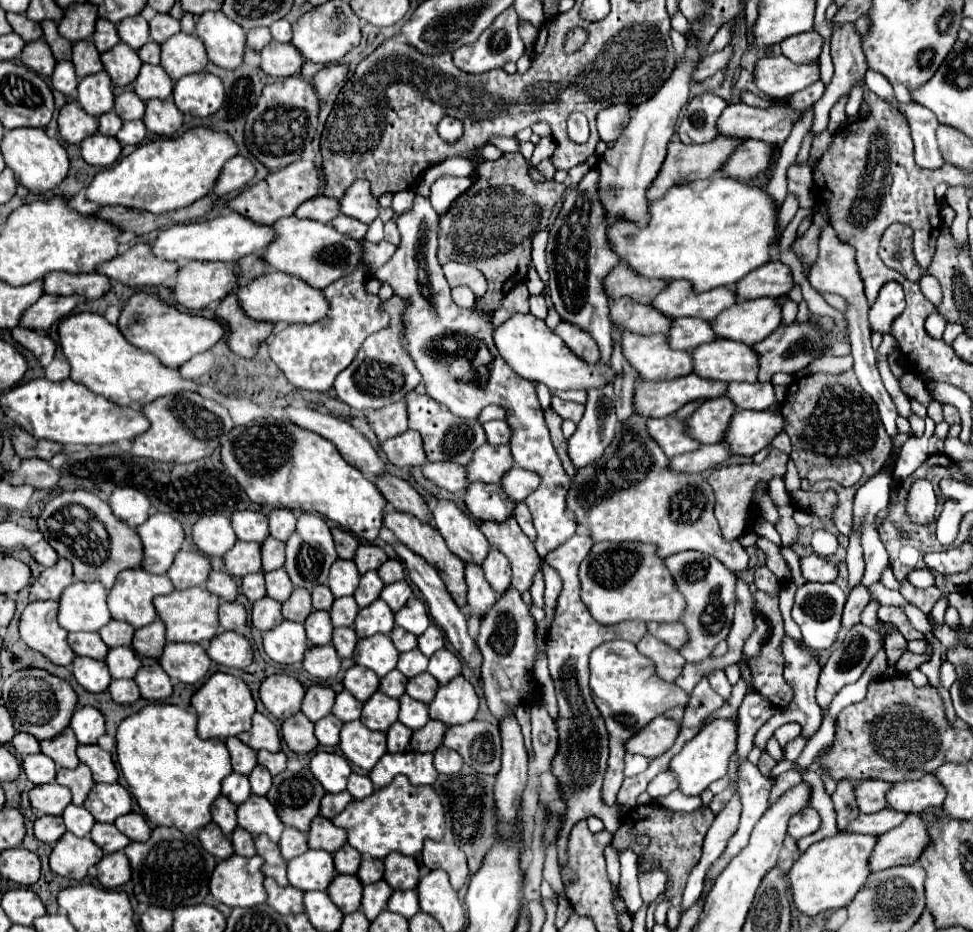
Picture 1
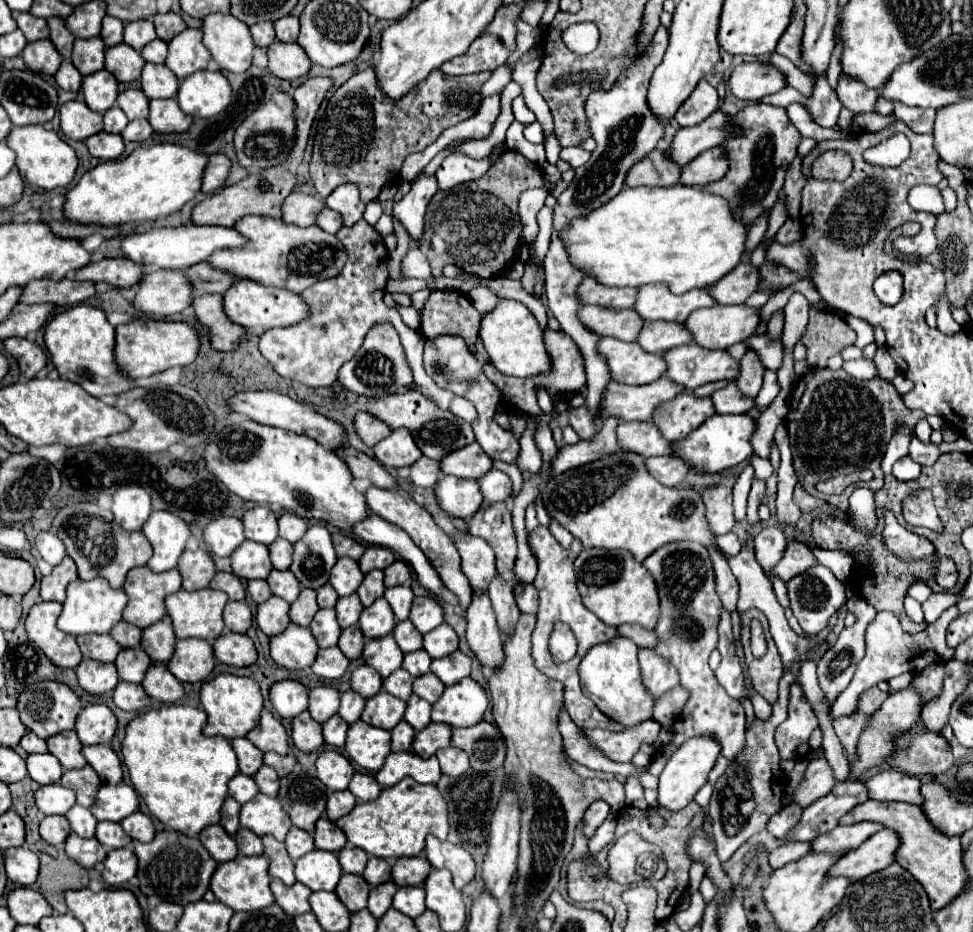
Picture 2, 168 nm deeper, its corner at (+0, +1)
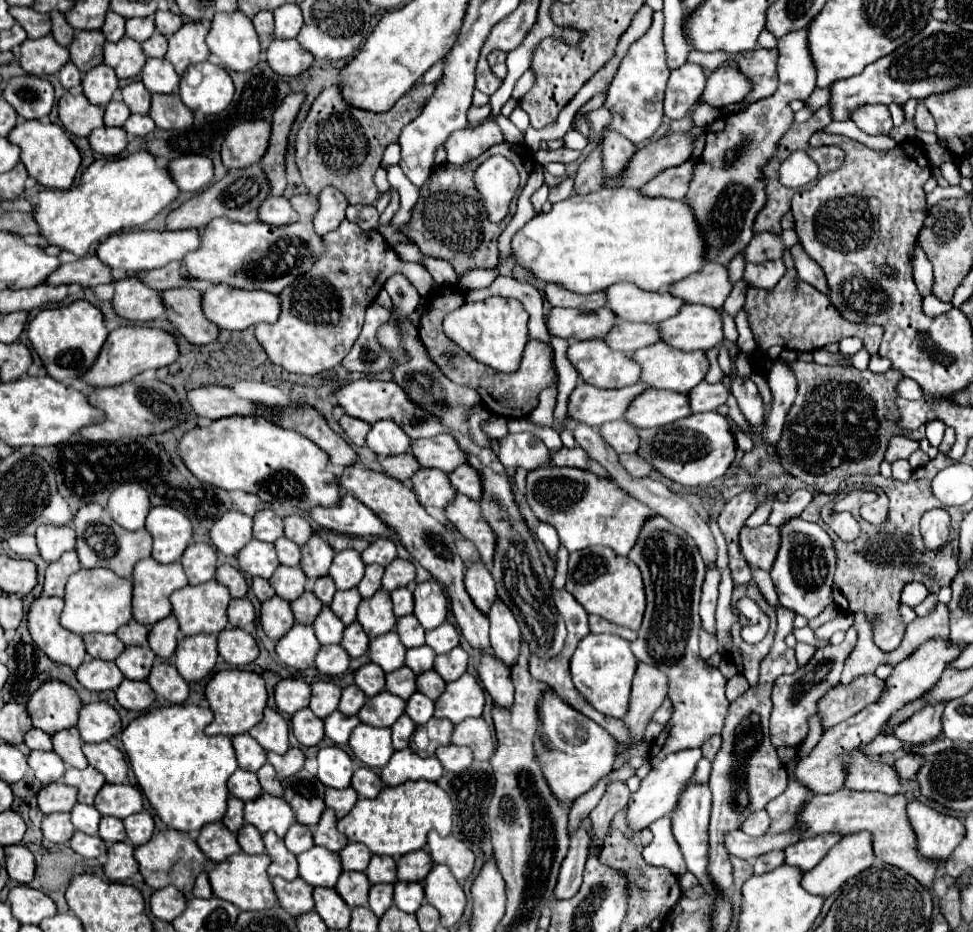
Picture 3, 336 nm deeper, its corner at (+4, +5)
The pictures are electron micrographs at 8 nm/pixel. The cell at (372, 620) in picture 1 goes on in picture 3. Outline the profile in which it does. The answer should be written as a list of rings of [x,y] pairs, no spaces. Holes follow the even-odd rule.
[[[378,591],[370,599],[362,599],[358,605],[358,623],[370,639],[392,631],[396,625],[396,617],[392,613],[390,595]]]

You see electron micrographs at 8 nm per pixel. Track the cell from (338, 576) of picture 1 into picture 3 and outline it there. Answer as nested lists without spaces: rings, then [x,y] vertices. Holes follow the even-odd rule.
[[[346,549],[342,553],[334,555],[330,577],[336,583],[336,589],[352,589],[356,587],[364,577],[364,563],[360,559],[360,553],[354,549]]]

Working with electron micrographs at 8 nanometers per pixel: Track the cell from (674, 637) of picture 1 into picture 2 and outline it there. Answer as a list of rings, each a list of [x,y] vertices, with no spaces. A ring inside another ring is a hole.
[[[620,625],[618,633],[622,637],[632,639],[638,647],[654,647],[658,645],[658,635],[652,629],[644,629],[642,625]]]

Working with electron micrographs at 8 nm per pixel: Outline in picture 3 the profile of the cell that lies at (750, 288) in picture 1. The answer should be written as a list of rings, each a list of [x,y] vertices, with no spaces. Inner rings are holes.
[[[706,263],[698,273],[692,273],[668,287],[668,293],[684,303],[700,303],[708,307],[722,307],[724,299],[732,291],[726,267]]]

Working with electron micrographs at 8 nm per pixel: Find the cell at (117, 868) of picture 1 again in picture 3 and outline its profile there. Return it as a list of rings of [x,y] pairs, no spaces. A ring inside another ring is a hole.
[[[112,843],[108,847],[108,863],[104,873],[110,881],[126,881],[138,873],[138,863],[134,861],[134,847],[130,843]]]

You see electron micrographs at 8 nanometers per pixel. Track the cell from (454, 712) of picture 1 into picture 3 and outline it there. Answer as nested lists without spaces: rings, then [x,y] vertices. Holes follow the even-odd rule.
[[[464,673],[460,679],[446,685],[446,691],[436,701],[434,717],[450,719],[454,725],[464,719],[480,719],[482,717],[486,721],[486,725],[490,727],[490,731],[496,733],[491,712],[488,712],[489,718],[483,716],[484,697],[486,695],[484,695],[484,689],[480,687],[478,679],[472,677],[470,673]]]

